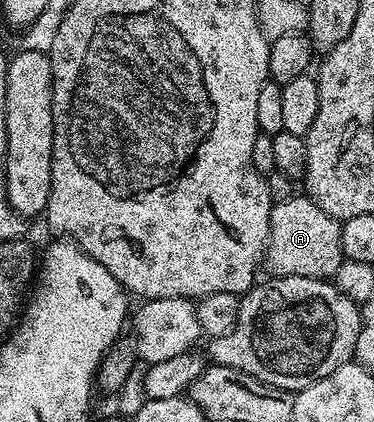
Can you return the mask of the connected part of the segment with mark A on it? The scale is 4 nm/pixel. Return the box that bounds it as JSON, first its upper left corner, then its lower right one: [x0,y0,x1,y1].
[265,195,344,278]

